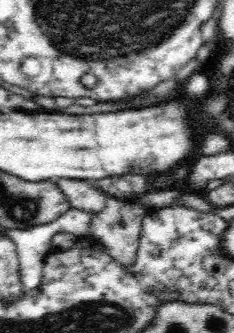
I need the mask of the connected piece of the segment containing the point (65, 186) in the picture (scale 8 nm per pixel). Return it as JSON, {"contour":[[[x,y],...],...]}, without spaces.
{"contour":[[[57,178],[57,185],[71,202],[71,207],[89,212],[101,212],[107,203],[107,193],[101,192],[89,181],[78,179]]]}

